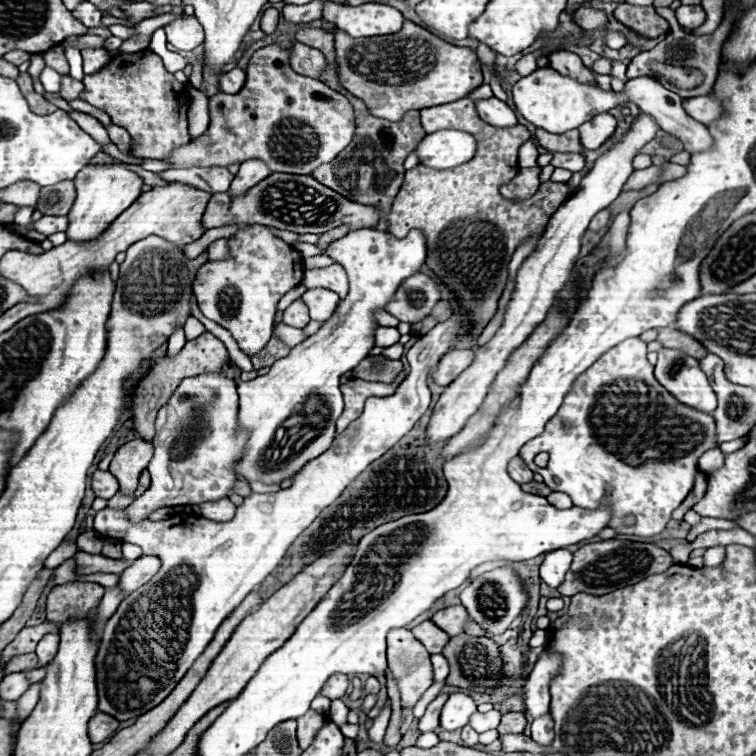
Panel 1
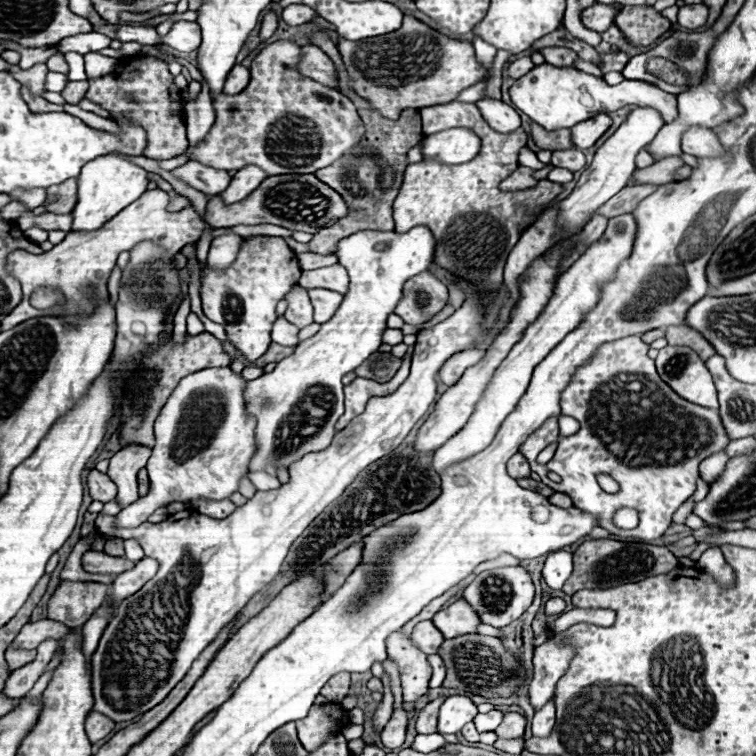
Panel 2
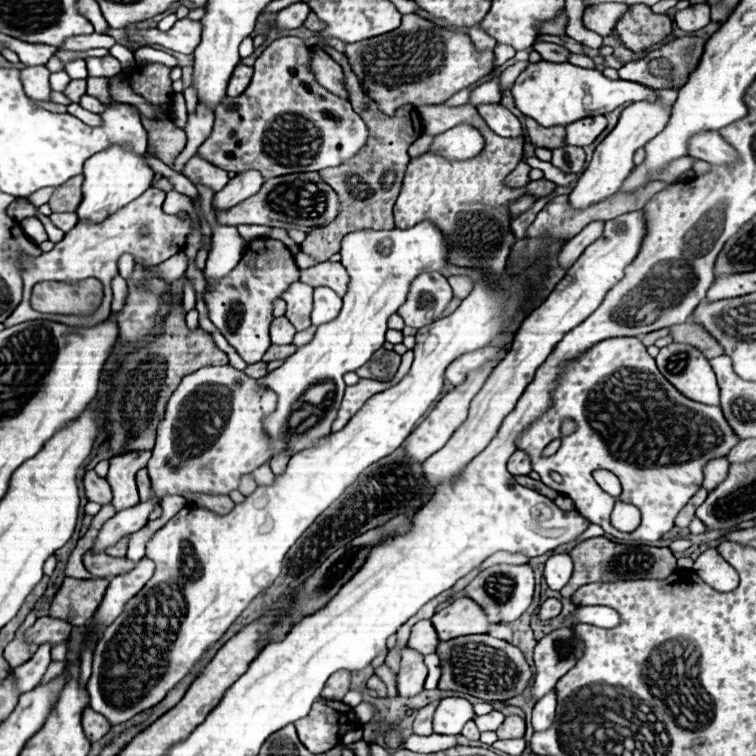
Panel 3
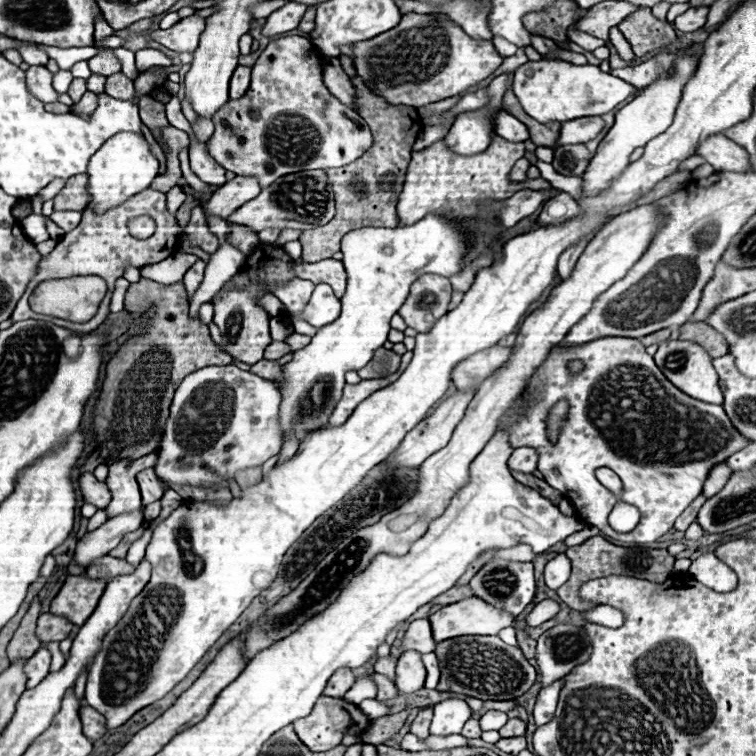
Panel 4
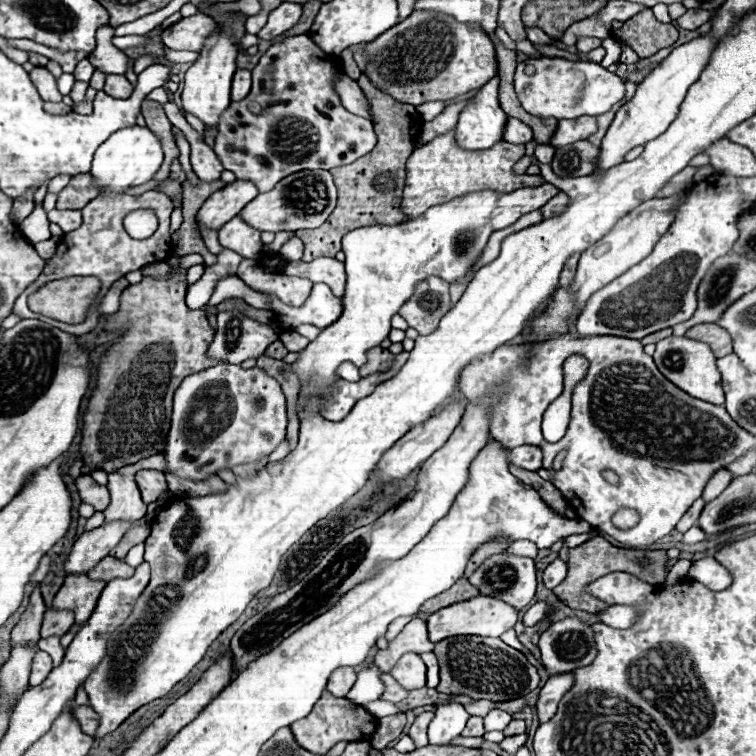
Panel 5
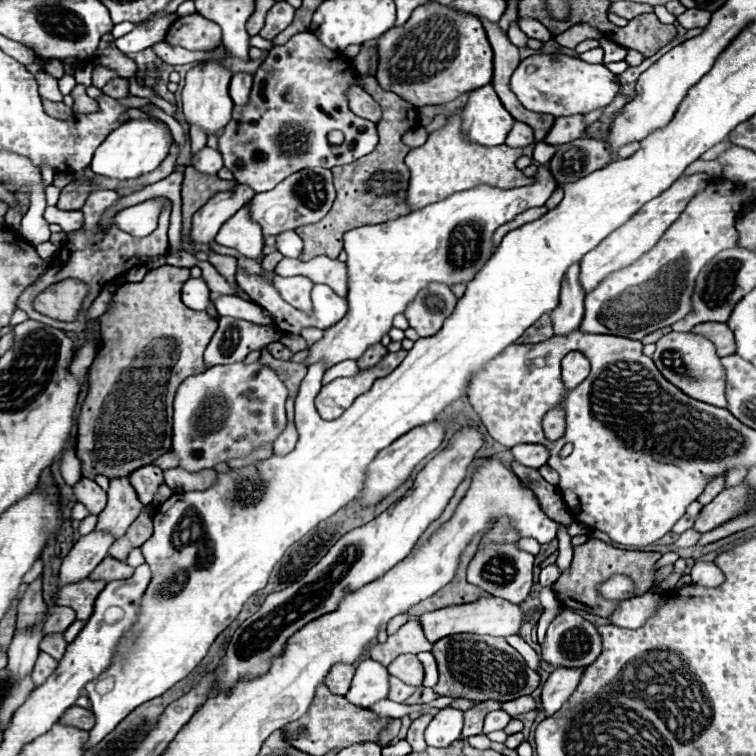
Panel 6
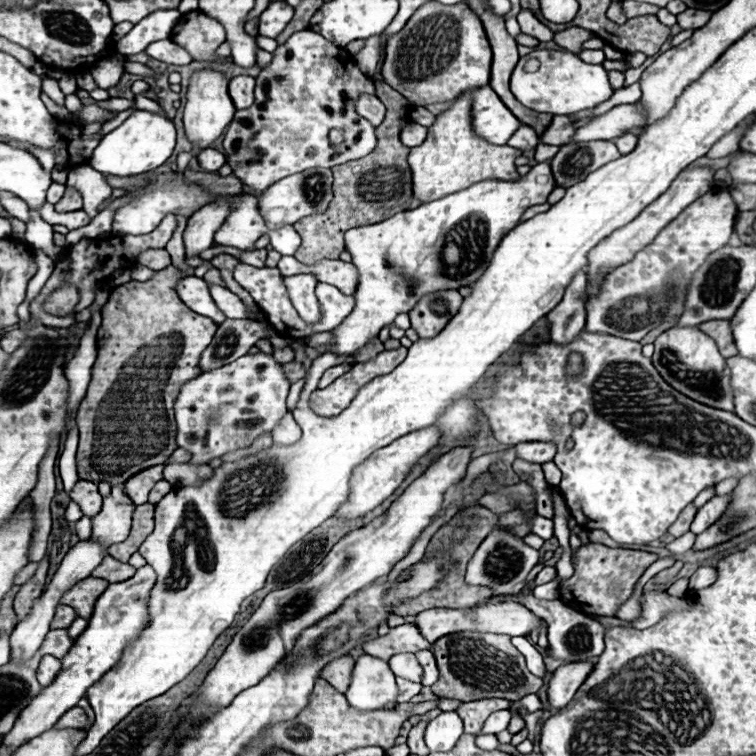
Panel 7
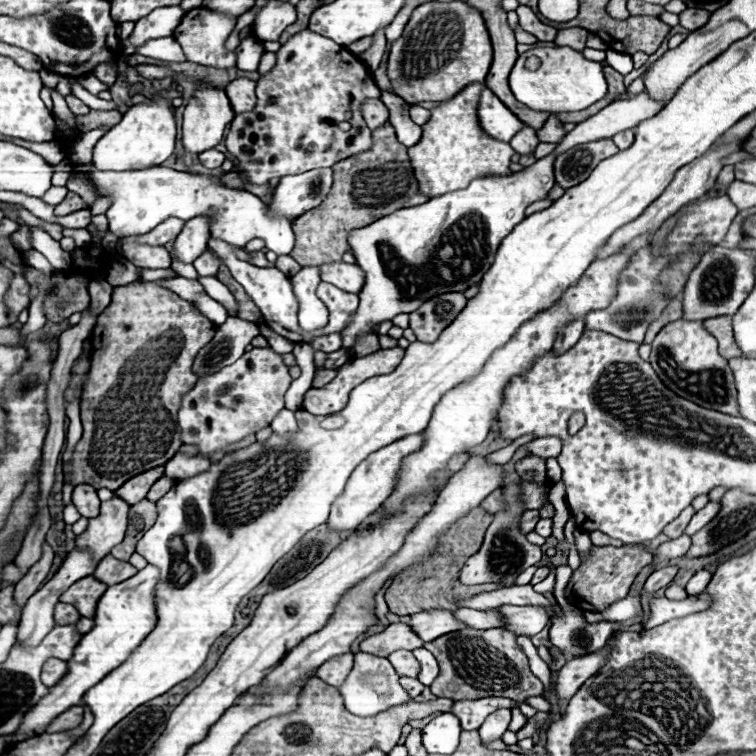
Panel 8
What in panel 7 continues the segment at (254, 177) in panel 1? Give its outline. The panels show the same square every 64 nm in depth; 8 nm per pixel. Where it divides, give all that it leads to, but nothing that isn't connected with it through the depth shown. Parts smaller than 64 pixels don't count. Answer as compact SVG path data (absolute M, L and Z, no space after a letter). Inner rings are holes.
M224 200L214 202L198 210L188 218L186 230L182 234L186 258L198 258L204 250L214 244L214 232L220 228L224 218L228 216L228 206Z

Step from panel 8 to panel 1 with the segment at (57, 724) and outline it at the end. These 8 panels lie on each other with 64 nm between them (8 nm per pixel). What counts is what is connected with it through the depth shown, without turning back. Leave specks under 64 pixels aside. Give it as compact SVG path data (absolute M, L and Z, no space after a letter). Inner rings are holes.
M102 712L94 714L90 718L90 722L88 722L88 734L90 734L90 740L94 744L106 740L116 730L118 730L118 720L112 718L112 716L108 716L108 714L102 714Z

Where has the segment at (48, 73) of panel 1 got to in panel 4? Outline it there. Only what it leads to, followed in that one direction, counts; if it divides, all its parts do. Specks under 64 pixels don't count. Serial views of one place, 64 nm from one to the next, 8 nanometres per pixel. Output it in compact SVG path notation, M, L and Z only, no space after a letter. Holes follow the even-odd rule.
M60 70L58 74L54 74L54 88L56 88L56 92L58 92L58 94L66 94L66 92L68 92L68 88L70 88L70 82L72 82L70 72Z

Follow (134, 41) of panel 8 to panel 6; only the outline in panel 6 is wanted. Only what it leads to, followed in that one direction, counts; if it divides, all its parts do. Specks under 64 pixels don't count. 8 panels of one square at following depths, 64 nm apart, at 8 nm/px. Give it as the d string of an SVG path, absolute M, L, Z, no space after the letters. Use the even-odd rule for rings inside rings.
M168 14L168 16L154 18L154 20L148 20L144 24L140 24L132 32L128 32L126 36L116 40L118 48L124 54L128 54L128 52L142 52L142 50L150 48L152 44L162 42L166 38L166 30L170 30L170 26L174 22L174 16L176 14Z

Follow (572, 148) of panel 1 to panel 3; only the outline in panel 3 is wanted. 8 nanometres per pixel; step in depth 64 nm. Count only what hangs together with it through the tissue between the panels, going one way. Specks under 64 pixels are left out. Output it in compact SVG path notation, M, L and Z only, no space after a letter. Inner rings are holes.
M526 118L526 132L528 138L534 146L538 148L562 148L564 146L564 128L562 126L552 126L552 128L542 128L538 122L532 118Z

